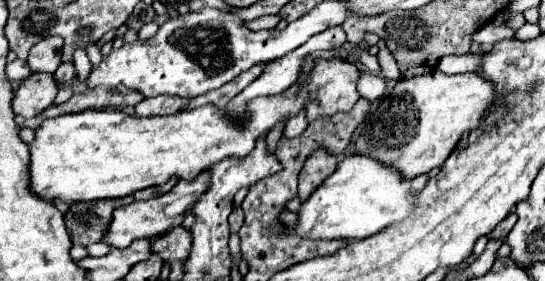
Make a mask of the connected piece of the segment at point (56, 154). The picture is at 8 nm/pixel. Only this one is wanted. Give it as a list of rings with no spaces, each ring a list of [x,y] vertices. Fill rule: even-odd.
[[[316,59],[314,61],[314,67],[306,79],[306,83],[302,85],[300,81],[296,81],[296,85],[288,87],[288,91],[284,95],[274,95],[274,97],[256,97],[248,103],[246,107],[246,117],[244,119],[232,119],[230,115],[226,115],[222,109],[218,107],[212,107],[212,103],[208,103],[208,107],[196,107],[194,111],[180,111],[176,115],[166,115],[166,117],[160,117],[160,115],[152,115],[152,117],[138,117],[138,115],[128,115],[124,111],[118,111],[118,109],[88,109],[88,111],[80,111],[80,113],[66,113],[66,115],[60,115],[60,117],[54,117],[54,119],[46,119],[38,129],[36,129],[36,139],[30,143],[30,179],[32,179],[32,191],[38,193],[42,199],[64,199],[66,203],[74,203],[74,201],[94,201],[94,199],[116,199],[116,197],[124,197],[124,195],[132,195],[140,189],[146,189],[146,187],[154,187],[154,185],[164,185],[170,177],[176,177],[176,179],[184,179],[184,181],[192,181],[196,179],[196,175],[204,169],[210,169],[214,163],[226,159],[226,157],[244,157],[248,155],[254,147],[256,147],[256,139],[266,135],[276,123],[282,123],[282,121],[288,121],[292,119],[294,115],[298,115],[300,111],[306,113],[306,119],[308,123],[316,121],[316,119],[328,119],[330,115],[334,113],[348,113],[356,101],[360,99],[360,93],[356,89],[356,83],[360,79],[360,69],[348,61],[342,61],[342,59]]]

